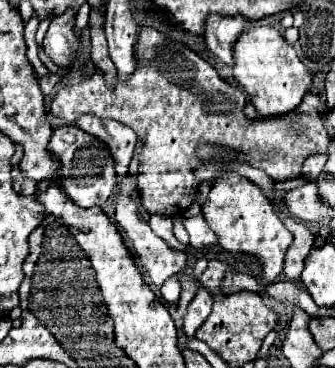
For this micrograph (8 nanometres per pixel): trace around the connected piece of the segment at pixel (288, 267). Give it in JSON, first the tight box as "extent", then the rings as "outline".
{"extent":[275,204,315,282],"outline":[[[275,204],[275,210],[277,210],[279,218],[283,220],[283,224],[285,224],[285,226],[293,232],[293,236],[295,236],[293,244],[289,246],[289,250],[287,250],[287,254],[285,254],[285,270],[283,270],[283,274],[285,274],[291,282],[299,282],[299,280],[301,280],[299,274],[303,272],[303,262],[305,262],[307,254],[309,254],[311,248],[313,248],[315,236],[311,234],[311,230],[309,230],[305,224],[301,224],[301,222],[297,222],[297,220],[281,214],[281,210],[279,210],[277,204]]]}

